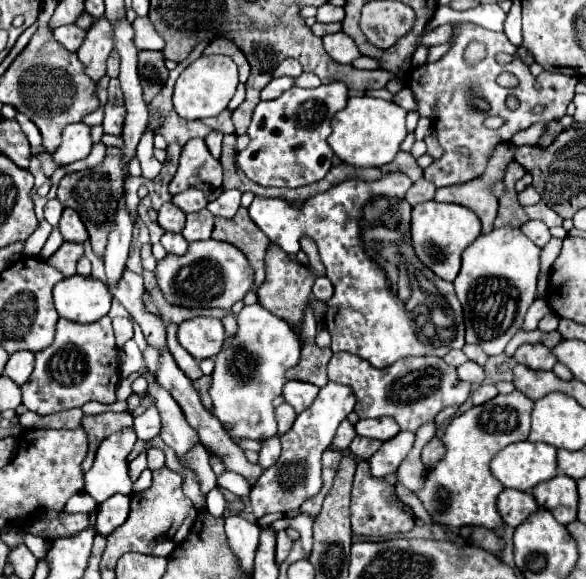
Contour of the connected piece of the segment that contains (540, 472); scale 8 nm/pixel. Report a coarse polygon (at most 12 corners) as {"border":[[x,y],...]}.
{"border":[[515,442],[491,460],[505,488],[529,492],[557,476],[557,448]]}

